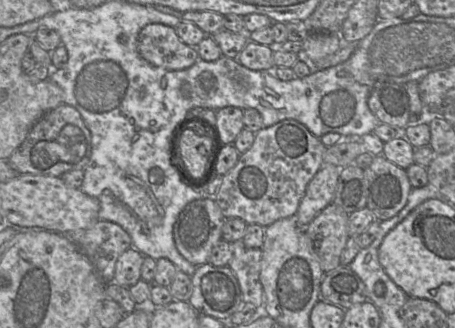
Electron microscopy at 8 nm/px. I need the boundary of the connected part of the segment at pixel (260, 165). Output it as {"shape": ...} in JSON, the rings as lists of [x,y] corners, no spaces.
{"shape":[[[283,120],[271,127],[263,128],[255,134],[251,148],[240,154],[236,165],[222,176],[221,185],[214,199],[226,219],[239,218],[248,225],[257,224],[268,227],[279,219],[294,218],[308,184],[324,165],[326,149],[320,138],[314,136],[296,120]]]}

